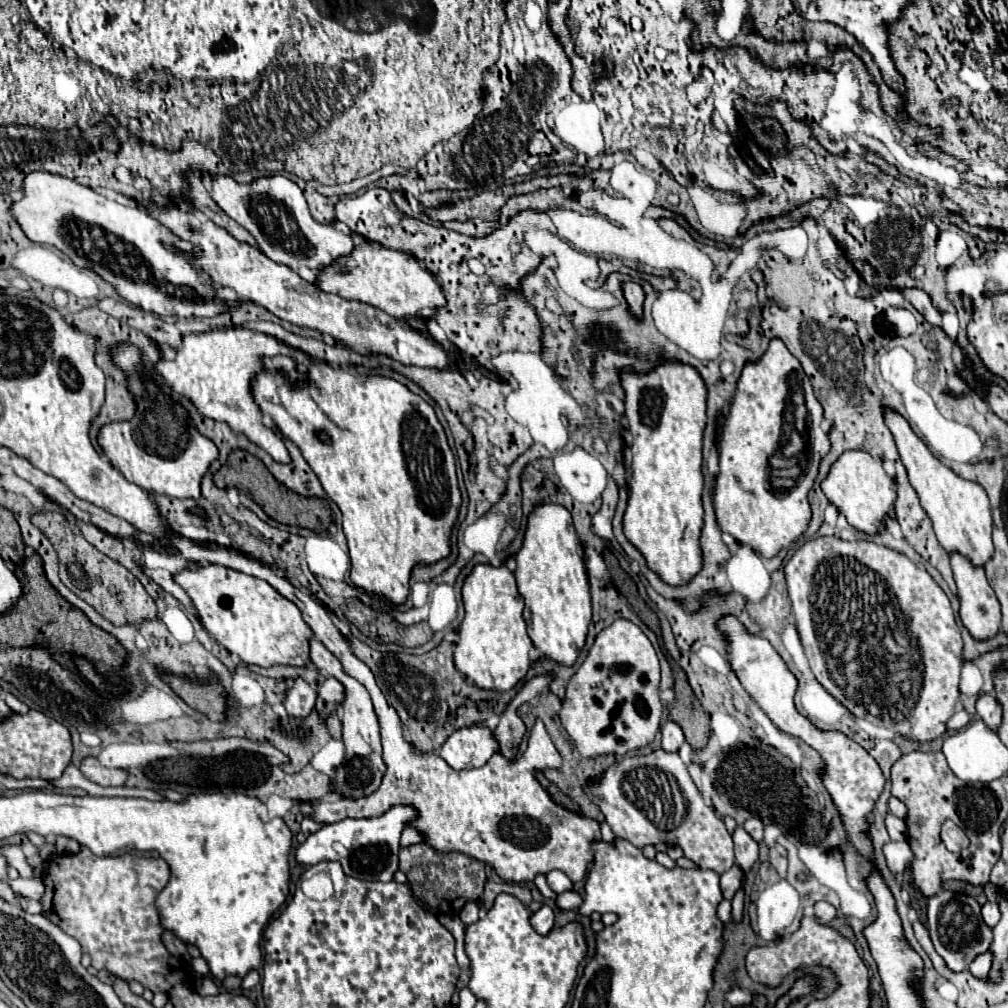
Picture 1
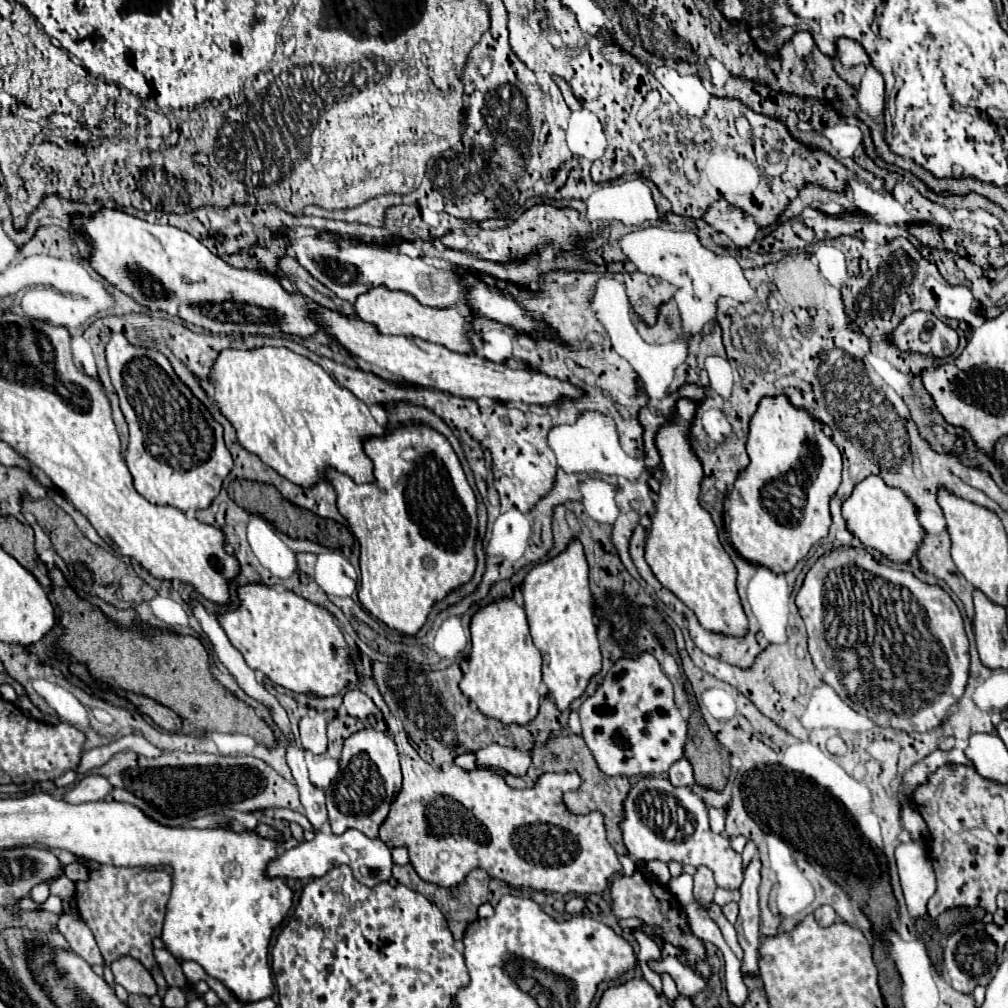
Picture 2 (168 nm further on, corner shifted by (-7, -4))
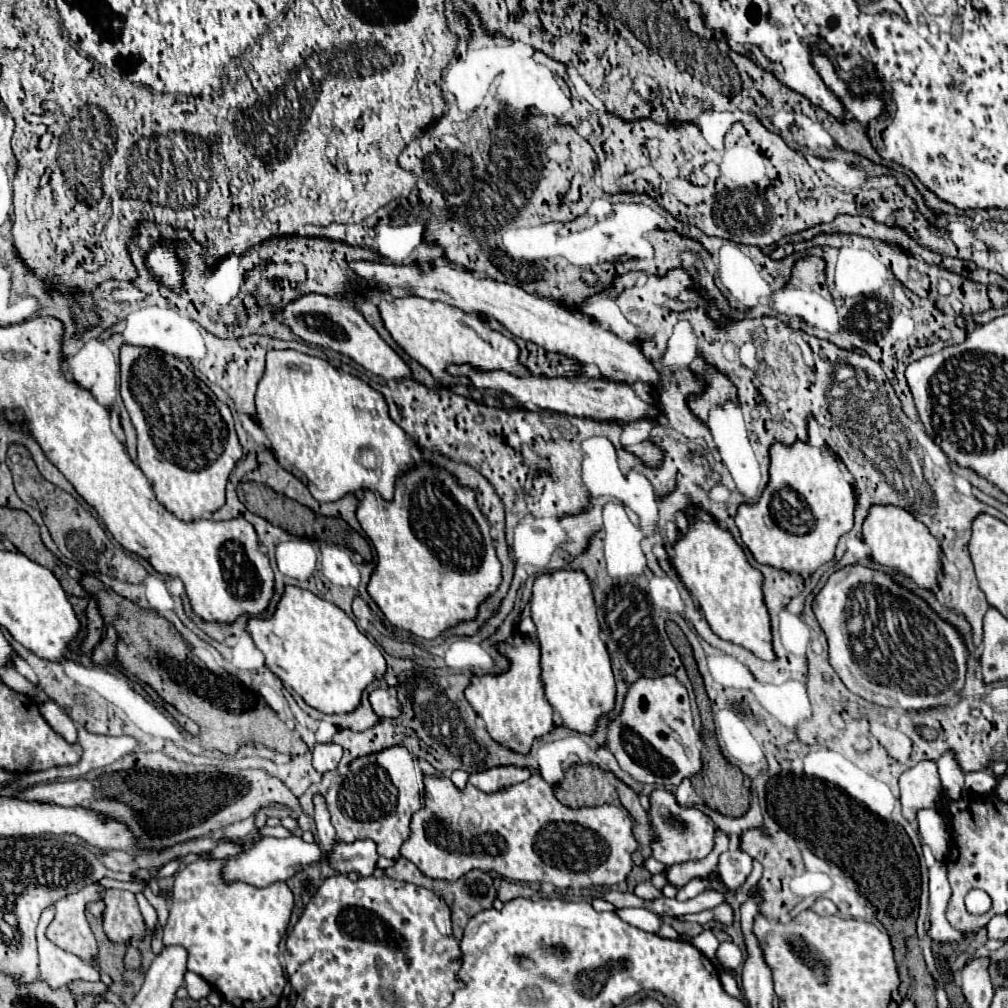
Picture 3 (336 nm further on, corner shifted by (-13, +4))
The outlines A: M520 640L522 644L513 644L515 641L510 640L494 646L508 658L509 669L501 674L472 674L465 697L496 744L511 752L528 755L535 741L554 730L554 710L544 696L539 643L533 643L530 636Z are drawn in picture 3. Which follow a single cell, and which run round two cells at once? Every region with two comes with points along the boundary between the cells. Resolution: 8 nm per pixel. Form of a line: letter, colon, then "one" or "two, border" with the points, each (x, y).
A: one

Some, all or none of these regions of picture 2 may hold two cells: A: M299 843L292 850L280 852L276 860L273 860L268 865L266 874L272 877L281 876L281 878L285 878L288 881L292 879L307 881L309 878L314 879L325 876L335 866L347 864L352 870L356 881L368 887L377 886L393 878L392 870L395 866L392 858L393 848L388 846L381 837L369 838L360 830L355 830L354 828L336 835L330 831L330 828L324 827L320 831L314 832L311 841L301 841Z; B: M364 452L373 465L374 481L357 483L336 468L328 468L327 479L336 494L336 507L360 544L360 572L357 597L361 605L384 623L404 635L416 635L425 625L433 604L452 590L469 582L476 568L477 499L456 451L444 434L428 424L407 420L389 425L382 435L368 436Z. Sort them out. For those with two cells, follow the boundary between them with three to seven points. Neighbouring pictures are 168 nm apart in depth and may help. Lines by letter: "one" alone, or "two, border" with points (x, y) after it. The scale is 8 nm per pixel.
A: one
B: one

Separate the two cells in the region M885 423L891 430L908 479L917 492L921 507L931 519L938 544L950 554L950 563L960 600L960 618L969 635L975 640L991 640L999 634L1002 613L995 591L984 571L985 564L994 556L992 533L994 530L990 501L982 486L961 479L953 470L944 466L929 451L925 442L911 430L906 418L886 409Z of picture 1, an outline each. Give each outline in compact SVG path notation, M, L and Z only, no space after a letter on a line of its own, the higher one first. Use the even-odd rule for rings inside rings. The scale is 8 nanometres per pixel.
M890 409L885 410L884 418L894 436L902 464L907 469L908 479L918 494L921 507L931 519L938 544L947 554L961 555L973 567L984 569L994 556L992 533L995 525L987 492L976 482L961 479L935 458L925 442L911 430L906 418Z
M950 555L950 563L961 603L960 618L963 626L975 640L984 641L995 638L999 634L1002 622L1001 605L986 578L984 569L973 567L973 564L961 555Z

